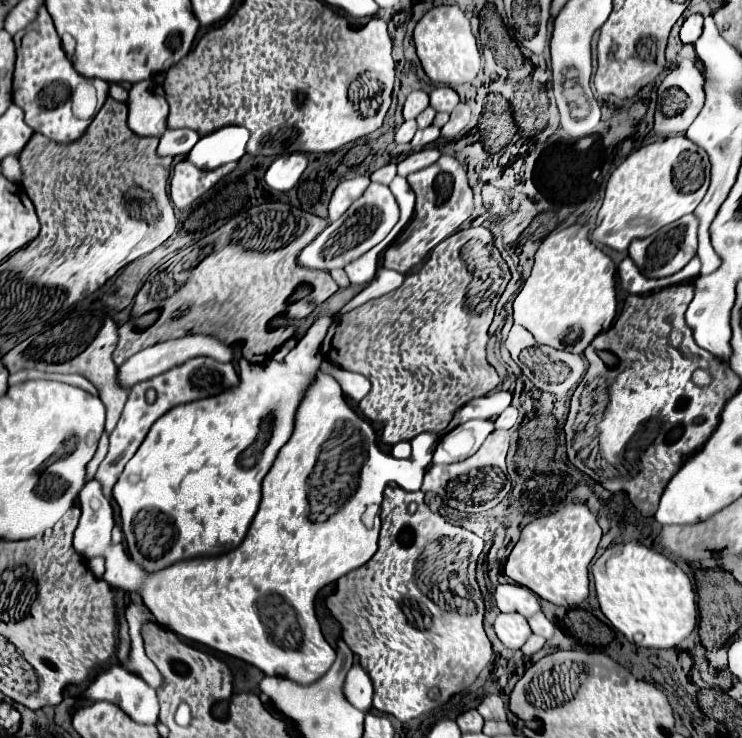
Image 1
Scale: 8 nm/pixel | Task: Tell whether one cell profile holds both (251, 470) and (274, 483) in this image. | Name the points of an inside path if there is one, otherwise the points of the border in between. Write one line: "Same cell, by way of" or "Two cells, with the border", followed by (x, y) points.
Two cells, with the border (254, 517), (262, 500), (262, 481), (265, 479), (267, 472), (273, 467), (279, 450), (282, 450), (283, 446), (287, 445)

